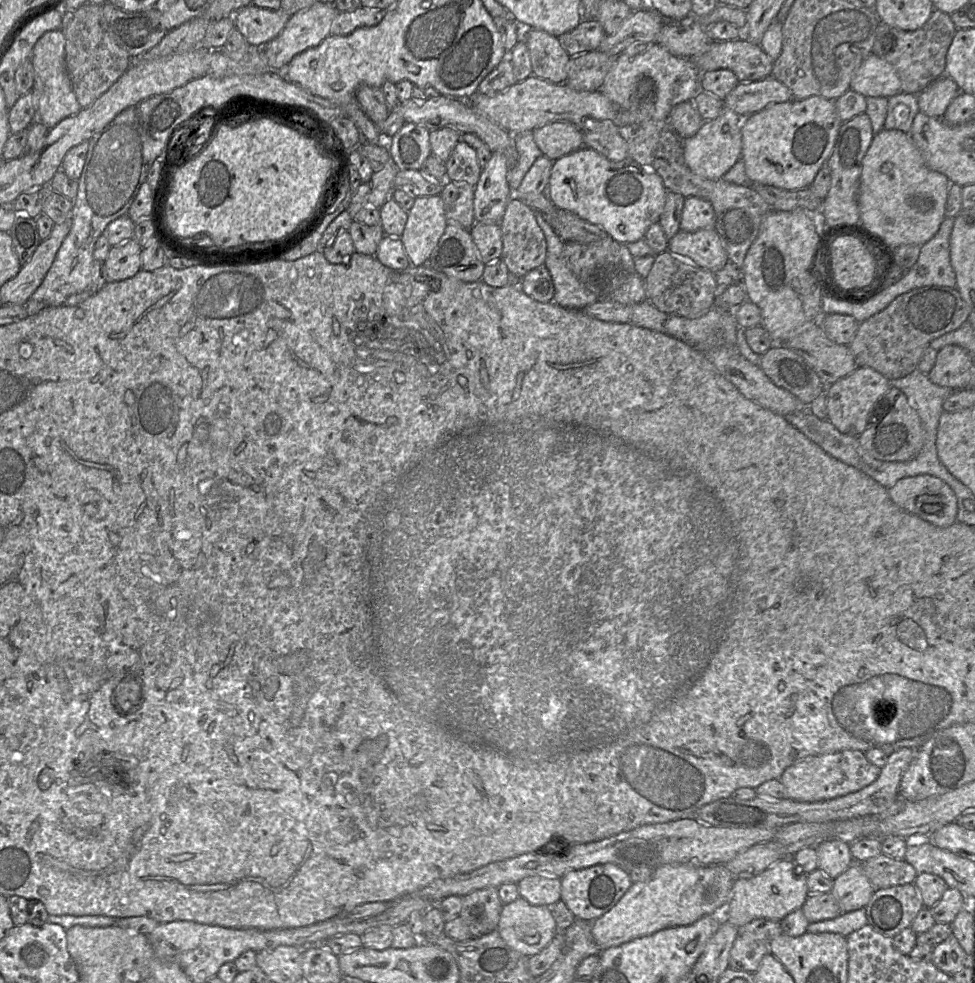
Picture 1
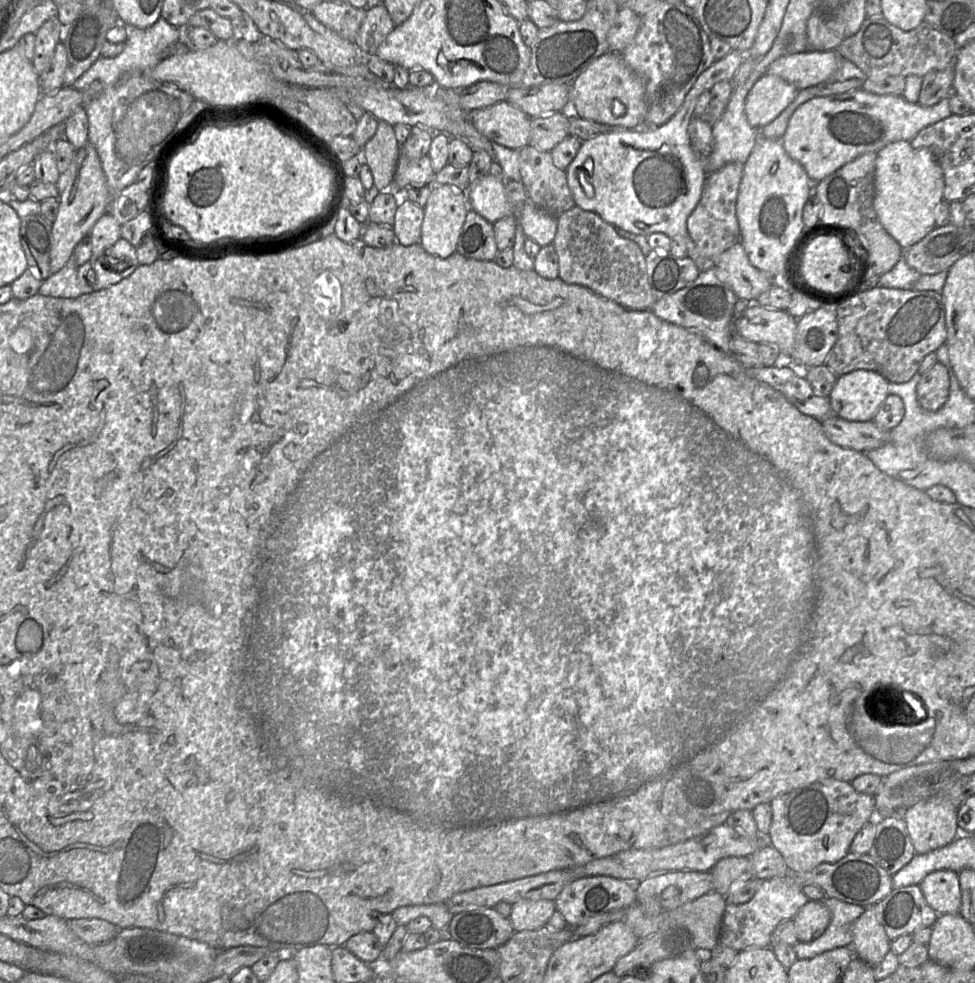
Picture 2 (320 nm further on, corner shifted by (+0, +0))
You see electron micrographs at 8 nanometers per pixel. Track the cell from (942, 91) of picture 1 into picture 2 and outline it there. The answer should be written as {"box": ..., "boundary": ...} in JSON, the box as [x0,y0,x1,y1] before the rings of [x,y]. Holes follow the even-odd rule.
{"box":[781,89,952,182],"boundary":[[[863,89],[839,95],[814,97],[791,116],[781,142],[787,154],[805,169],[812,182],[819,182],[867,152],[878,152],[897,141],[911,141],[919,131],[952,114],[949,97],[930,107],[910,103],[902,96],[877,95]]]}

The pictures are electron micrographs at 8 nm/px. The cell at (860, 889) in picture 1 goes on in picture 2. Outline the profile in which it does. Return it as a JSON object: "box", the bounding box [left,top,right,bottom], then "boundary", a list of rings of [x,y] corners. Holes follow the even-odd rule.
{"box":[792,900,831,942],"boundary":[[[809,900],[792,920],[798,941],[809,942],[824,933],[830,923],[831,913],[821,901]]]}

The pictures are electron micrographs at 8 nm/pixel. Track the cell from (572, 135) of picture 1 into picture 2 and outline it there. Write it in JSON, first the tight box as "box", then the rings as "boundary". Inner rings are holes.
{"box":[467,102,532,150],"boundary":[[[509,102],[467,113],[475,129],[491,142],[513,150],[529,145],[532,118]]]}

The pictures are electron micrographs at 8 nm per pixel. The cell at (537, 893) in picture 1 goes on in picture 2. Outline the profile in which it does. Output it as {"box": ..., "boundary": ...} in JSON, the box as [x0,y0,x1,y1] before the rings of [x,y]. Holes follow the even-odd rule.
{"box":[510,899,556,932],"boundary":[[[524,899],[512,905],[510,920],[514,932],[537,930],[547,925],[549,919],[556,911],[553,900]]]}

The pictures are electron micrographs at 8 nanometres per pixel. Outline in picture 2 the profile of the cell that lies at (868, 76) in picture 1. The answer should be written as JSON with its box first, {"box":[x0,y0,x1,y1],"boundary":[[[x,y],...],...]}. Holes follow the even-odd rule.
{"box":[766,50,841,90],"boundary":[[[807,50],[781,56],[770,64],[766,73],[779,76],[798,90],[803,90],[828,82],[841,59],[836,50]]]}

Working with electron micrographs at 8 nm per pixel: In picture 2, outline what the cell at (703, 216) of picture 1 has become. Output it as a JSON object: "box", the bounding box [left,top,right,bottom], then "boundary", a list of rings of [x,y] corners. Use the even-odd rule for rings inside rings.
{"box":[687,162,743,261],"boundary":[[[730,162],[719,170],[708,173],[701,198],[687,219],[688,233],[698,251],[708,261],[712,261],[735,243],[740,242],[736,204],[742,175],[743,164],[737,162]]]}

